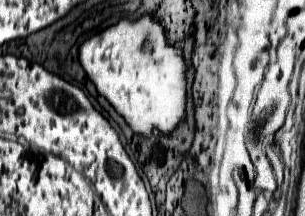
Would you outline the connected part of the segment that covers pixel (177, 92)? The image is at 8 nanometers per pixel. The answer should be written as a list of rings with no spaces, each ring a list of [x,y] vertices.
[[[142,16],[140,20],[120,20],[116,26],[106,28],[102,34],[88,38],[80,46],[80,64],[88,78],[96,84],[98,92],[108,98],[118,114],[132,126],[138,134],[150,134],[154,128],[160,132],[170,132],[180,120],[184,120],[186,106],[186,80],[184,80],[184,60],[182,54],[170,46],[162,34],[162,26],[152,16]]]

